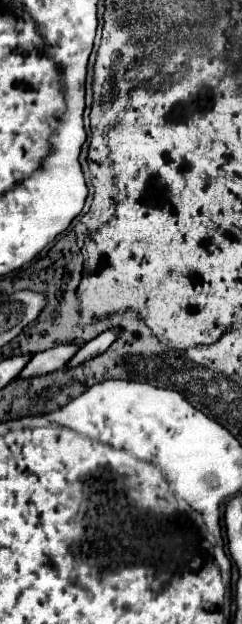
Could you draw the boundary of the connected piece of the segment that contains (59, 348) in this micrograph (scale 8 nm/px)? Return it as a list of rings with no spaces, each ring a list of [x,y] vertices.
[[[56,345],[48,351],[40,351],[32,357],[32,361],[22,369],[22,373],[18,377],[36,377],[36,375],[44,375],[44,373],[52,373],[60,367],[64,367],[68,363],[68,359],[72,359],[72,355],[76,355],[76,351],[80,349],[80,345]]]

